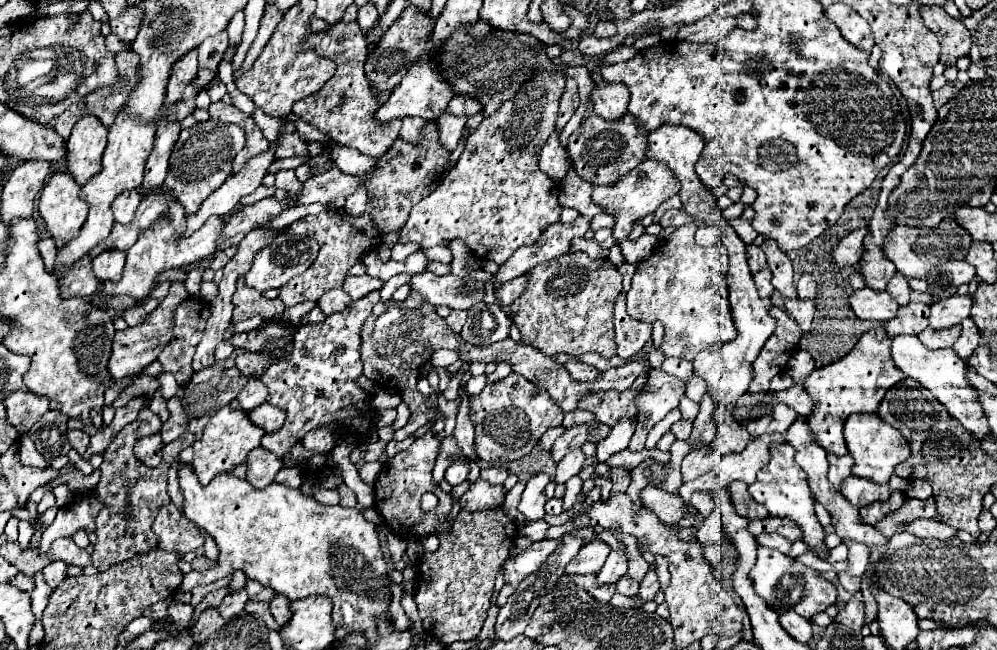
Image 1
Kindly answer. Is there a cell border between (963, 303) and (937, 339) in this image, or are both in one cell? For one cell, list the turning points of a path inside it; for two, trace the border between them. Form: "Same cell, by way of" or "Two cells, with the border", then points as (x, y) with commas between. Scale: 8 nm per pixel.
Two cells, with the border (928, 327), (931, 327), (932, 329), (942, 330), (945, 328), (950, 328), (951, 326), (961, 325)

